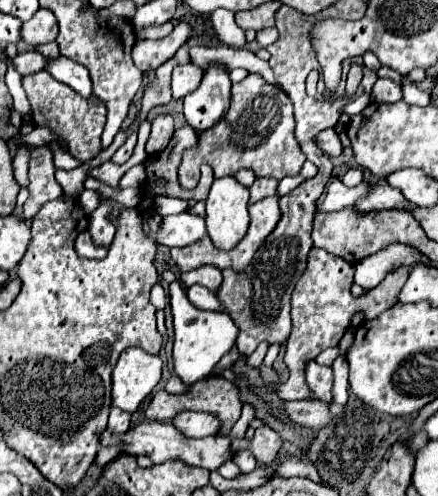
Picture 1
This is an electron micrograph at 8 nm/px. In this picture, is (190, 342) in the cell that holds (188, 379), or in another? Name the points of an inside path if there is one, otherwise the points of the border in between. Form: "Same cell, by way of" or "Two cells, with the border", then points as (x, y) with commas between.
Same cell, by way of (182, 359)

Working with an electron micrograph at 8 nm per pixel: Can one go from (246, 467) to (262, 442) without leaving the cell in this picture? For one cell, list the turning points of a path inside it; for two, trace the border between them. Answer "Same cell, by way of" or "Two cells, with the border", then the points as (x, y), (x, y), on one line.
Two cells, with the border (234, 452), (239, 452), (241, 449), (244, 448), (249, 448), (249, 451), (255, 456), (255, 459), (258, 461), (258, 463)

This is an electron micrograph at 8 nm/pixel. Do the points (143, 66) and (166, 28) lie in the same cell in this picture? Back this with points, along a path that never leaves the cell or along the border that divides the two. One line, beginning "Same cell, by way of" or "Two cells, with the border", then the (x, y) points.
Two cells, with the border (136, 40), (157, 41), (157, 39), (163, 39), (163, 37), (167, 37), (175, 29), (175, 26)

